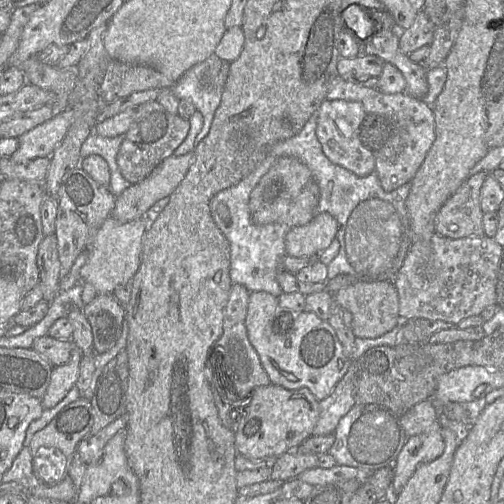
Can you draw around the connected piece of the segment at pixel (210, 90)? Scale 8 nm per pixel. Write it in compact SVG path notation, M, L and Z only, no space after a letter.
M212 54L205 61L192 66L170 88L179 100L188 100L203 116L203 126L194 140L194 146L198 145L208 134L214 113L221 100L223 88L219 86L204 87L201 84L206 70L212 65L212 62L218 59L220 58Z

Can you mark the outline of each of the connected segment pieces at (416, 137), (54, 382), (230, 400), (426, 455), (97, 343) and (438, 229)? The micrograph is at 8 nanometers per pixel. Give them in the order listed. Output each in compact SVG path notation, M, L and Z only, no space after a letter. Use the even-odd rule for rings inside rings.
M339 76L326 94L325 100L345 100L359 102L367 114L379 114L387 117L392 124L392 132L386 143L376 152L375 173L382 188L391 192L405 183L411 182L423 163L427 152L435 140L435 122L432 106L405 92L386 94L377 88L358 86Z
M74 346L69 360L60 366L53 367L49 386L40 399L44 409L54 407L75 386L82 358L81 350Z
M232 284L231 289L230 289L230 293L229 293L229 297L228 297L228 301L227 301L227 304L226 304L226 307L225 307L225 310L224 310L223 331L222 331L222 334L219 337L219 339L210 347L210 349L208 351L207 359L206 359L206 366L205 366L205 377L207 379L209 387L210 387L211 392L213 394L214 402L215 402L215 405L216 405L217 410L218 410L219 418L220 418L222 424L226 428L231 429L233 431L235 430L235 427L236 427L235 421L239 417L239 414L237 413L237 411L235 411L235 409L240 405L241 402L244 402L245 399L248 399L248 397L250 398L252 392L256 388L262 387L262 386L267 386L267 385L271 385L270 384L271 383L270 379L269 379L266 371L264 370L264 368L261 365L259 356L258 356L257 352L255 351L255 349L253 348L253 346L251 345L251 343L249 342L249 339L248 339L248 336L247 336L246 322L245 321L246 321L246 316L247 316L247 308L248 308L248 303L249 303L249 296L250 296L250 291L246 287L244 287L241 284ZM214 366L215 366L215 371L216 371L217 374L219 372L221 372L220 373L220 380L221 380L222 383L219 385L220 389L219 389L219 387L217 386L216 383L214 384L214 382L212 380L212 370L213 370Z
M439 432L408 437L394 465L390 496L398 495L420 464L439 457L444 450L444 441Z
M113 293L98 294L82 309L93 335L93 351L102 354L111 349L119 339L125 318L124 307Z
M481 171L469 176L446 200L435 216L435 233L450 239L484 235L482 222L484 213L480 207L480 191L487 174Z

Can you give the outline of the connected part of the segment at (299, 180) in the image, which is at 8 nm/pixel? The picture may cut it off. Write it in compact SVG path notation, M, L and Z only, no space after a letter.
M280 157L250 193L251 220L255 225L271 223L283 223L289 227L304 225L317 213L319 196L319 187L308 167L294 157Z

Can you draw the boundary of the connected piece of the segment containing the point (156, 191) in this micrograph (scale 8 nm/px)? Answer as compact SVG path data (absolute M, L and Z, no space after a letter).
M193 151L164 159L144 180L130 185L116 197L111 217L120 222L145 217L152 205L175 191L193 160Z

